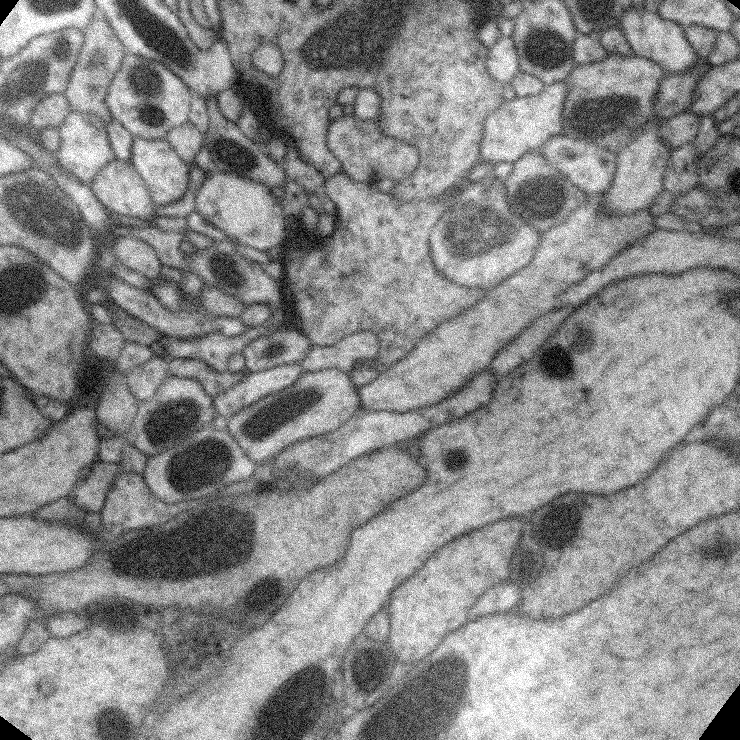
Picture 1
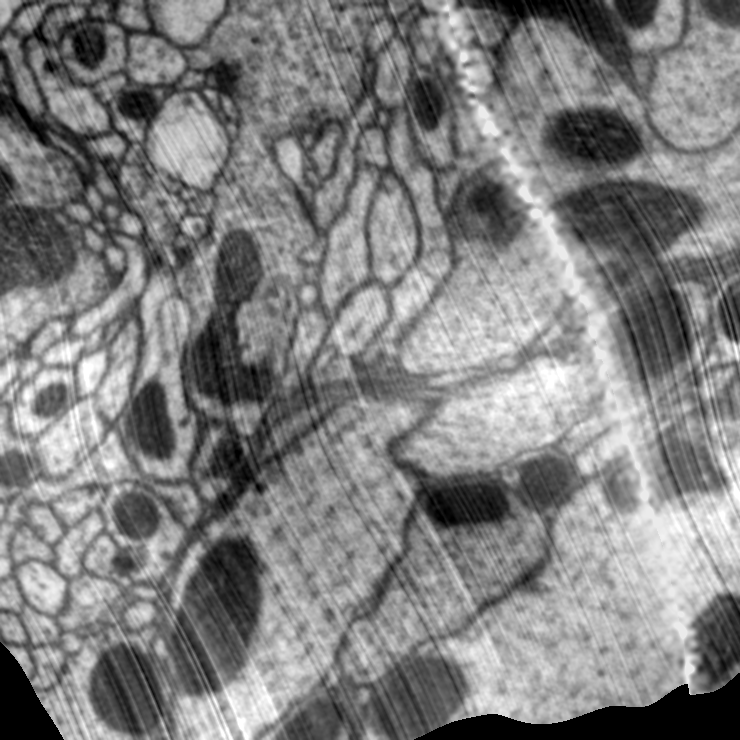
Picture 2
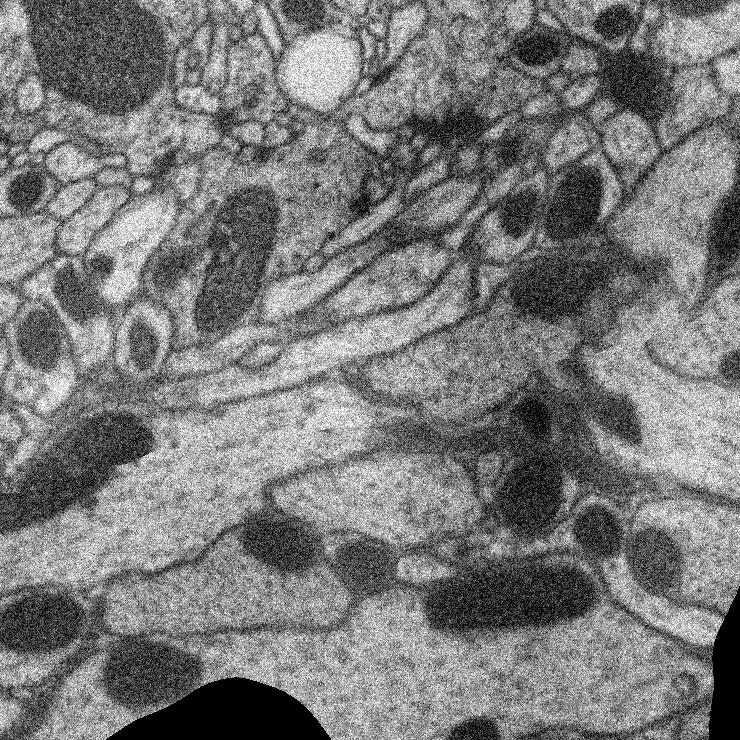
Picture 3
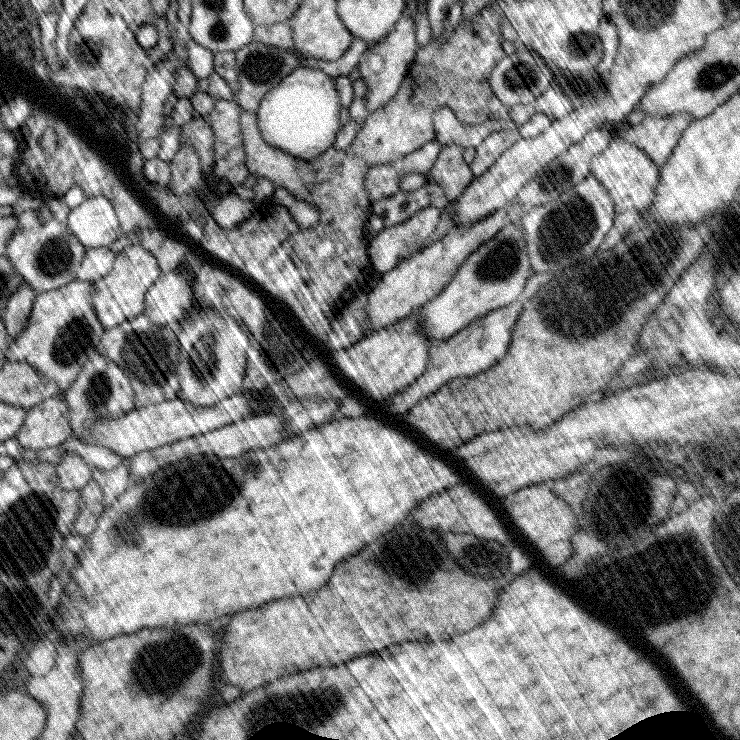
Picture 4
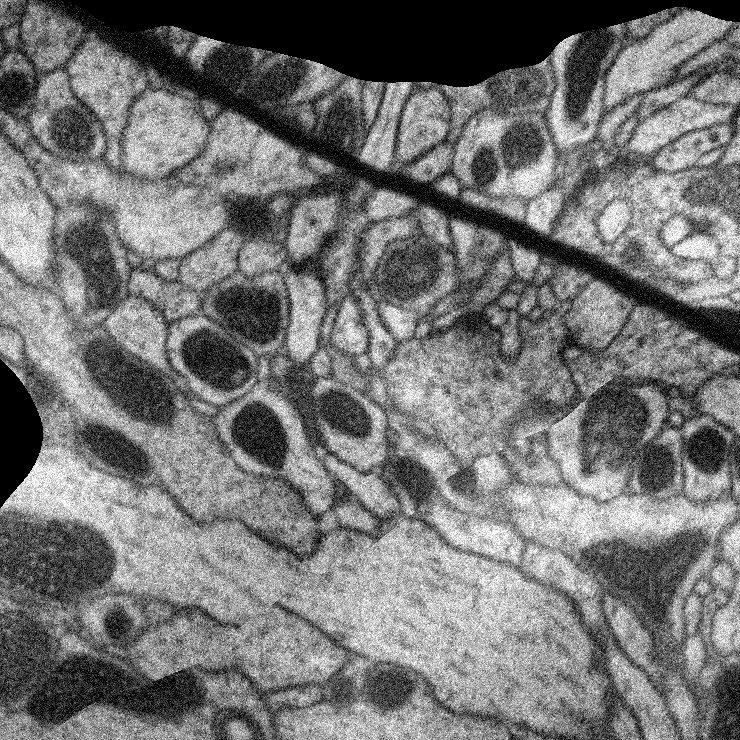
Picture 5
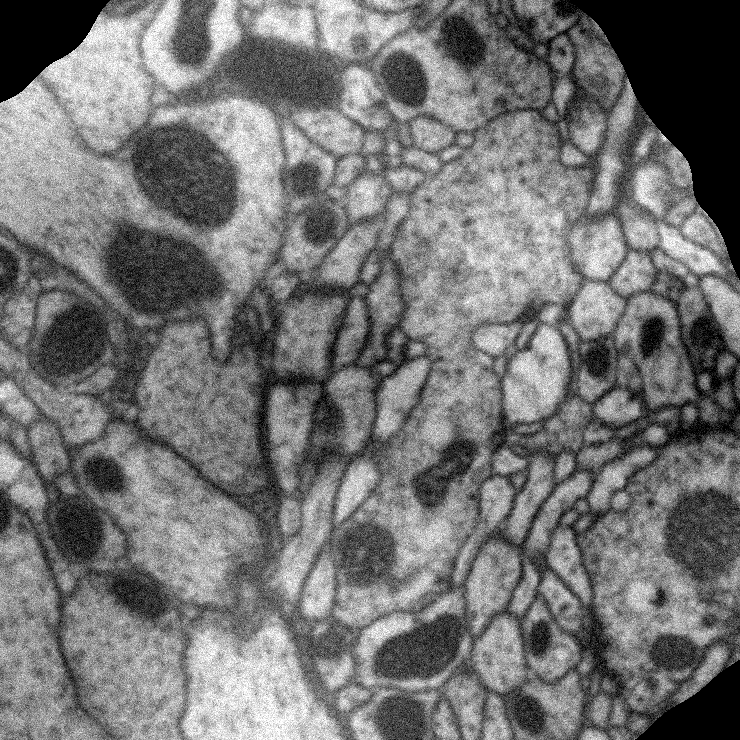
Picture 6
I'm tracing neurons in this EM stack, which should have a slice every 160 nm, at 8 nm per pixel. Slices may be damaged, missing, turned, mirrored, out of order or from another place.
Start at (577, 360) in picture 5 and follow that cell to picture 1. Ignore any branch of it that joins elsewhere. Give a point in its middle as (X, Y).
(388, 31)

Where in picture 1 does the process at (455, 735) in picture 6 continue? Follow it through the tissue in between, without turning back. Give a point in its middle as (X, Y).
(719, 83)

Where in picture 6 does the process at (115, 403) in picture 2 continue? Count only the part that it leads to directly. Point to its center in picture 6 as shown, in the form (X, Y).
(489, 588)

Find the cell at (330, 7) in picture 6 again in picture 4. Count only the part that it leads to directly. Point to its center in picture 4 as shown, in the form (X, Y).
(655, 137)

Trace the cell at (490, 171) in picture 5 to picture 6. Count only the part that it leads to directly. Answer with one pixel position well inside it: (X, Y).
(649, 331)

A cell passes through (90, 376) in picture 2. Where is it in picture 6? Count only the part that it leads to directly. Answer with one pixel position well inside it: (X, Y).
(563, 496)

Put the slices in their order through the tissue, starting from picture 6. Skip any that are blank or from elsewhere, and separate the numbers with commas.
6, 2, 3, 4, 1, 5

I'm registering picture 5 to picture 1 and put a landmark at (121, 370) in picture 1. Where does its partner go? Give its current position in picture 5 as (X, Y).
(259, 235)

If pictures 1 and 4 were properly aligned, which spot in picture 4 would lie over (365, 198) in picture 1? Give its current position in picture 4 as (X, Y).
(224, 219)

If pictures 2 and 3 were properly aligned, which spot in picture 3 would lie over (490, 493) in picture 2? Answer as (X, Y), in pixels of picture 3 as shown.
(294, 548)

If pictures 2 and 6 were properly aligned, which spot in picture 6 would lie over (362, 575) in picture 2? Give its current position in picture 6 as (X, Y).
(201, 698)

